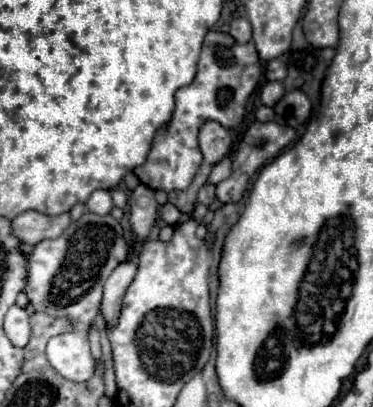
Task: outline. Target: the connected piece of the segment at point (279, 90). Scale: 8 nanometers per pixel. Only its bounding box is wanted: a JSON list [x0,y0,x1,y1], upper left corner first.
[259,81,283,107]

